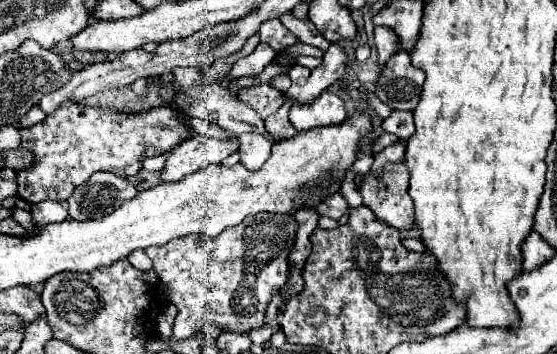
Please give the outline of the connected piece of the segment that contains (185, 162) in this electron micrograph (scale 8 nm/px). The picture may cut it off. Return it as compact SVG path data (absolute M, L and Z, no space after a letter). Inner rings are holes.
M194 135L168 153L166 165L160 171L160 181L162 183L182 181L184 177L204 169L206 165L222 163L222 159L226 159L234 151L238 151L236 137L220 141L206 135Z

